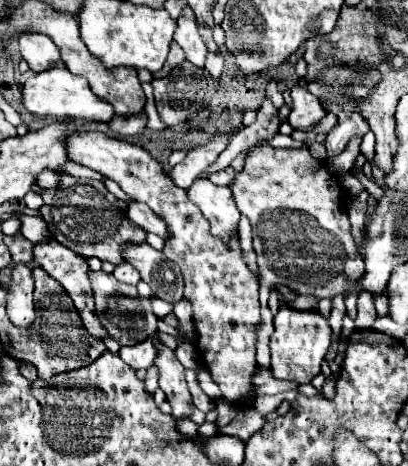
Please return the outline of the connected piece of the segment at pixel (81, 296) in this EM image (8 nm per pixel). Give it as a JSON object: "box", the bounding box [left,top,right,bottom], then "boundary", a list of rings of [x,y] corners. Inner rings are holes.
{"box":[35,242,109,340],"boundary":[[[49,242],[49,244],[37,244],[35,246],[35,264],[39,264],[49,276],[53,276],[57,282],[61,282],[61,286],[65,288],[65,292],[71,296],[81,320],[83,320],[83,326],[87,328],[87,332],[97,338],[97,340],[105,340],[109,334],[107,330],[103,328],[103,324],[99,322],[97,318],[97,312],[95,312],[95,300],[93,300],[93,290],[91,290],[91,282],[89,282],[89,264],[83,256],[75,254],[73,250],[67,250],[65,246],[61,246],[59,242]]]}

